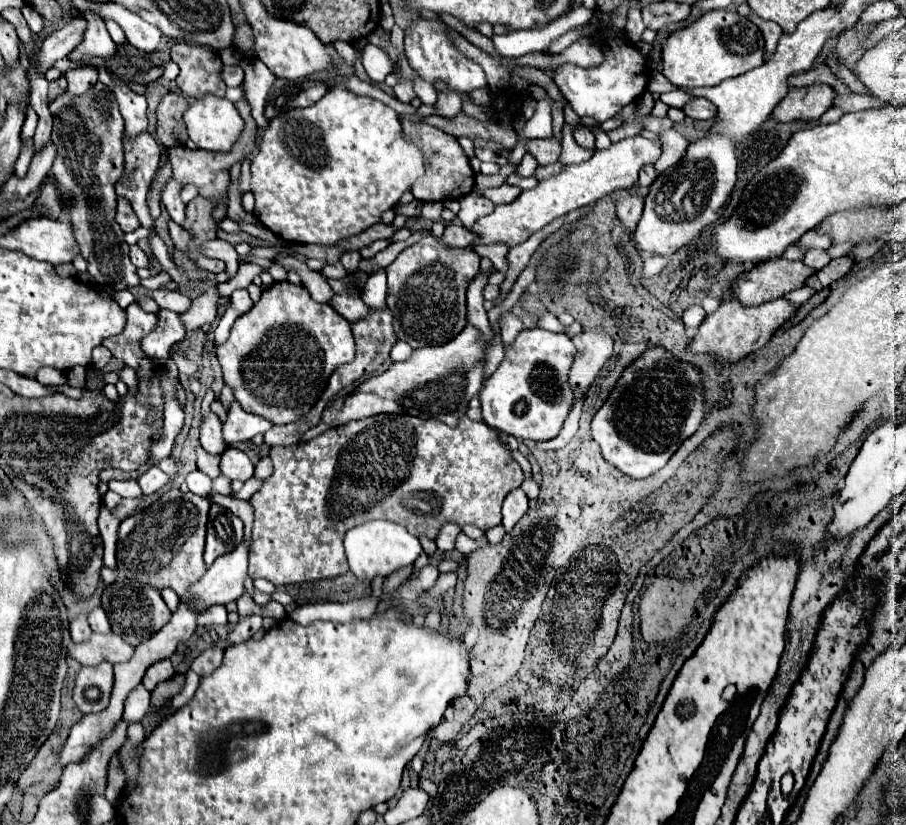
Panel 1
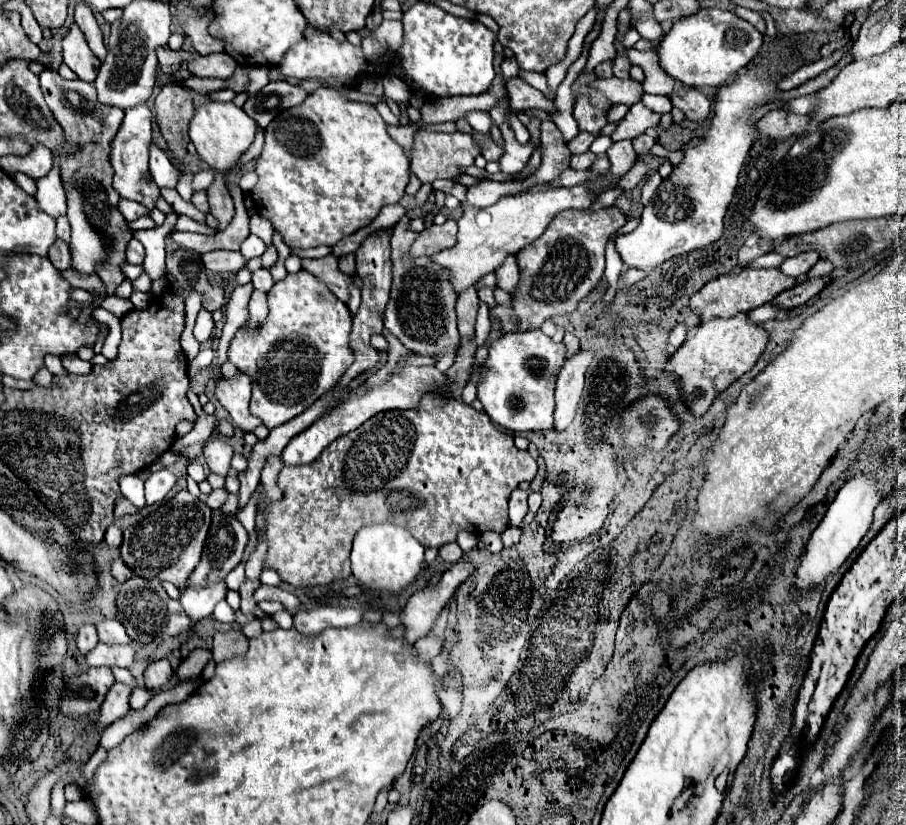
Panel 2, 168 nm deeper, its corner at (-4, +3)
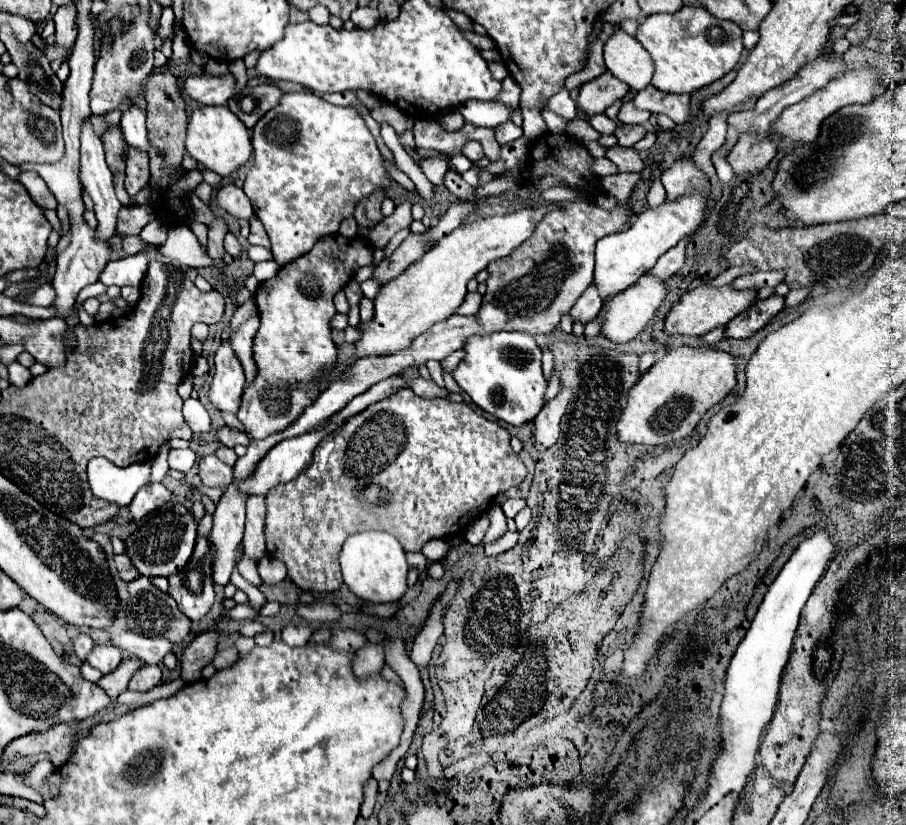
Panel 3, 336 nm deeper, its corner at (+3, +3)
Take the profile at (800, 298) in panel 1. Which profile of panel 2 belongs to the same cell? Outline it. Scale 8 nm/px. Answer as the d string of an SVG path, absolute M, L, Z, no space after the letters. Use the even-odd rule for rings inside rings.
M767 303L751 310L749 312L749 319L751 319L753 323L763 324L768 320L775 319L780 311L781 310L775 305L775 303L773 303L773 305Z

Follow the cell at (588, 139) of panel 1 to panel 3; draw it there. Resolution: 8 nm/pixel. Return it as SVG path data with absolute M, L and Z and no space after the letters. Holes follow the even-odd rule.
M610 71L602 73L600 77L584 83L578 95L578 107L588 113L588 117L596 113L604 113L616 99L622 99L629 91L629 86L616 79Z

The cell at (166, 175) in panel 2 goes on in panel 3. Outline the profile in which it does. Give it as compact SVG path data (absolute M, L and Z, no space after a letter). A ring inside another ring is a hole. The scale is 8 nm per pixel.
M136 103L132 107L128 107L128 111L122 113L120 119L120 127L124 133L124 139L128 145L138 147L142 151L148 151L148 133L146 133L146 113L142 107L138 107Z

